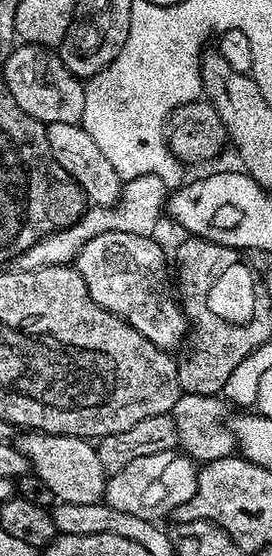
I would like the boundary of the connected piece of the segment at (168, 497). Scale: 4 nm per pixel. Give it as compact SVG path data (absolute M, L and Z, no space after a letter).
M180 450L164 452L163 454L147 454L147 458L135 458L123 470L112 473L105 481L104 503L115 506L115 510L123 510L126 514L135 514L135 518L143 518L154 522L164 521L164 516L176 513L179 506L183 506L197 493L198 465Z

